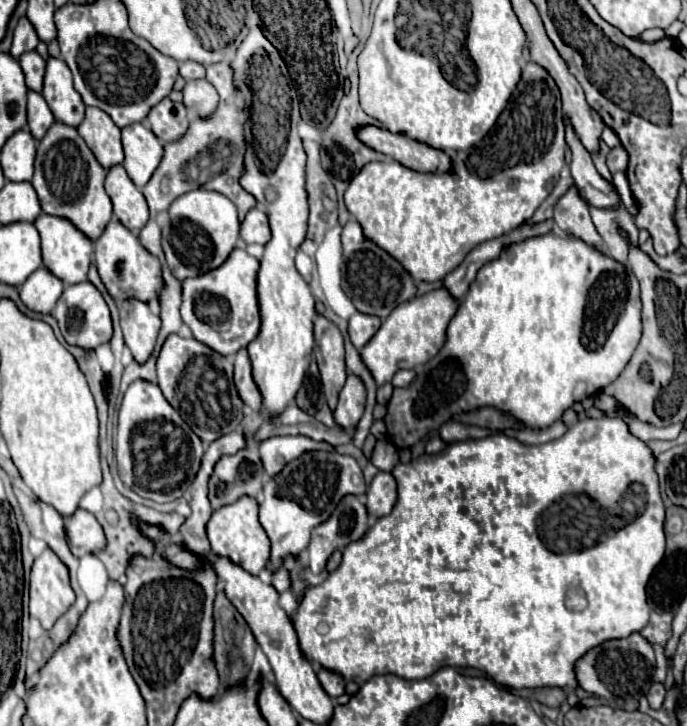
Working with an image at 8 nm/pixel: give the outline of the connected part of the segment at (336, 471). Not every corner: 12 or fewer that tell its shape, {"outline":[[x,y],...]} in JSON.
{"outline":[[316,450],[264,484],[268,572],[366,482],[352,456]]}

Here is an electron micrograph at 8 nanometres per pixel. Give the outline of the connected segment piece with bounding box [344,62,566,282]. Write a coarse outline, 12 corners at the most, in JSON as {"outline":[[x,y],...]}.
{"outline":[[528,62],[452,172],[368,162],[344,204],[416,282],[560,180],[558,86]]}

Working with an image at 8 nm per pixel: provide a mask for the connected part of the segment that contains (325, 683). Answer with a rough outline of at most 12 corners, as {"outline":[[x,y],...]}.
{"outline":[[318,668],[316,676],[328,696],[344,694],[340,674]]}

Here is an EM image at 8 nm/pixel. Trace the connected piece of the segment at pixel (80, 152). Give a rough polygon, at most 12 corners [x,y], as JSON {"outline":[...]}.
{"outline":[[76,128],[38,142],[42,212],[96,242],[112,218],[106,170]]}

